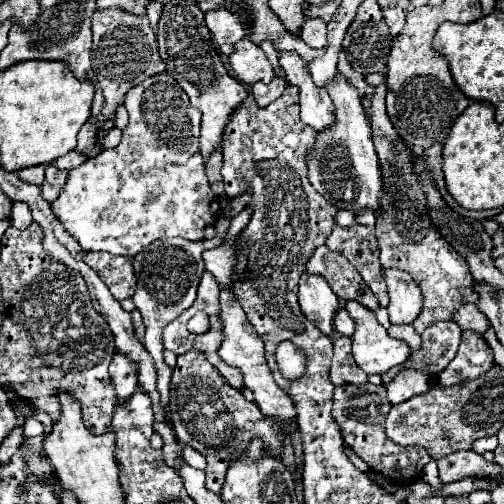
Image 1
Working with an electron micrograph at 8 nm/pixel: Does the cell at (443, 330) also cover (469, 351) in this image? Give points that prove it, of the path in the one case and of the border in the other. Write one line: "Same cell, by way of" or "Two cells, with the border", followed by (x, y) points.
Two cells, with the border (437, 378), (448, 366), (448, 363), (458, 354), (463, 332)

